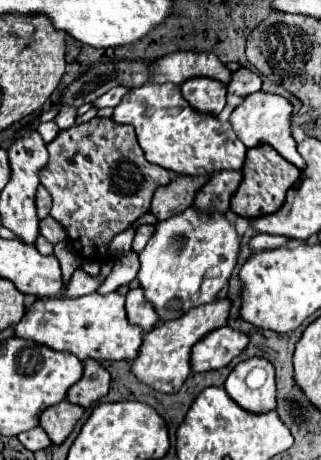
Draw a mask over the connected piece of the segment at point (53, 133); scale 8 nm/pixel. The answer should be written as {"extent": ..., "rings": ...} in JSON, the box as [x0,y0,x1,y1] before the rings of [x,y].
{"extent":[37,121,59,143],"rings":[[[47,121],[47,123],[39,123],[37,131],[39,131],[39,133],[41,133],[41,137],[45,139],[45,143],[49,143],[49,141],[53,141],[53,139],[57,137],[59,127],[57,127],[57,123],[55,123],[55,121]]]}

